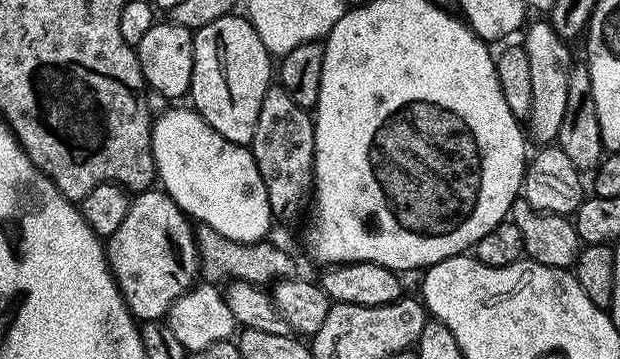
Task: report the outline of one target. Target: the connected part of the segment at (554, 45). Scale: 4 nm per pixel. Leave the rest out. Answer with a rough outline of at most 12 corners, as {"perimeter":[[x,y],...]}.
{"perimeter":[[547,19],[527,25],[526,132],[555,141],[574,57]]}

